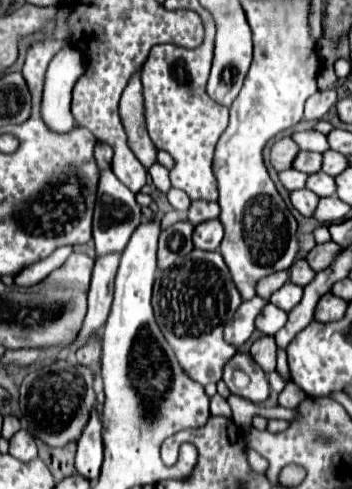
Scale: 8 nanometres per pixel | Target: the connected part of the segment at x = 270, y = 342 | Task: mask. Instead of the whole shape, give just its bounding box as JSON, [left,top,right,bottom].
[251,336,277,372]

